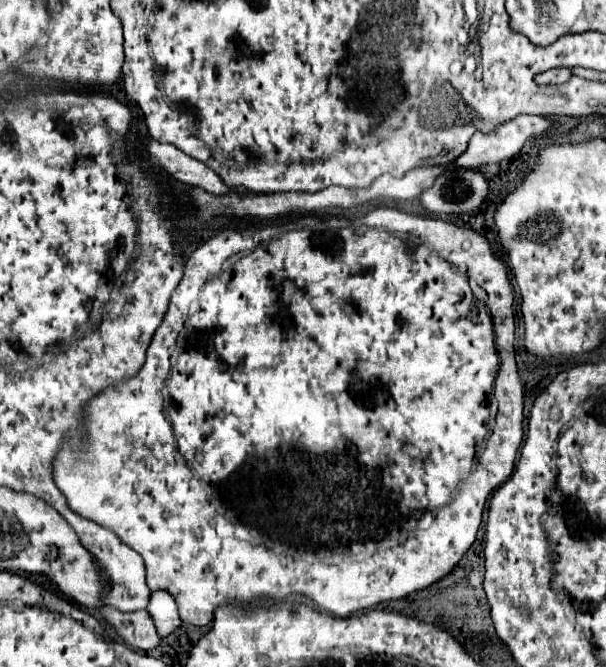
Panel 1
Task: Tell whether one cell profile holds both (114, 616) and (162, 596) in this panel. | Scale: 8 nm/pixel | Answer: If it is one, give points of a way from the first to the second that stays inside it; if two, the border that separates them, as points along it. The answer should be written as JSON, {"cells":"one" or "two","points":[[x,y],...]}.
{"cells":"two","points":[[146,610],[148,611],[148,614],[151,614],[151,617],[153,618],[153,621],[156,625],[156,630],[159,632],[159,635],[162,638]]}

